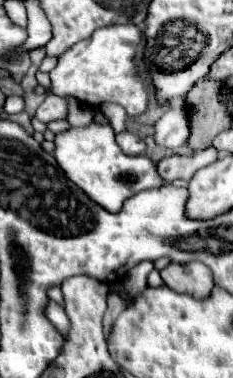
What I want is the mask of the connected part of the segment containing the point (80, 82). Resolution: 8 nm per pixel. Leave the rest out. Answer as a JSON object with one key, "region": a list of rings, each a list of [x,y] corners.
{"region":[[[115,24],[95,30],[89,40],[75,44],[57,60],[57,66],[51,70],[53,94],[73,96],[89,108],[113,102],[123,106],[129,118],[143,114],[149,104],[149,90],[147,94],[143,92],[147,84],[139,78],[137,66],[133,62],[139,42],[141,42],[141,30],[135,24],[123,24],[123,26]]]}

